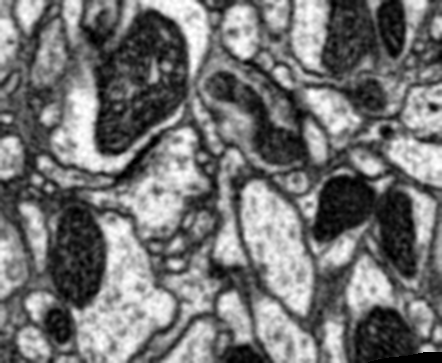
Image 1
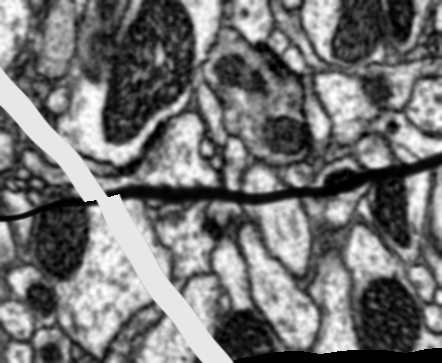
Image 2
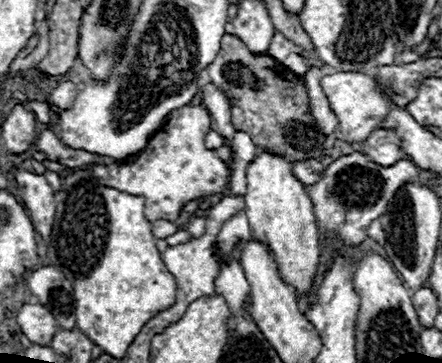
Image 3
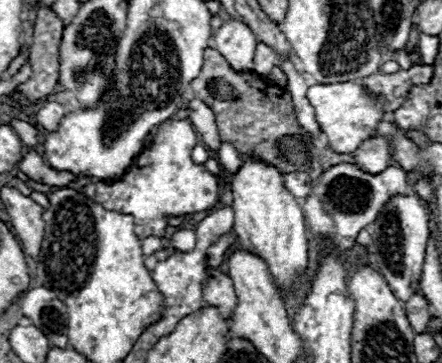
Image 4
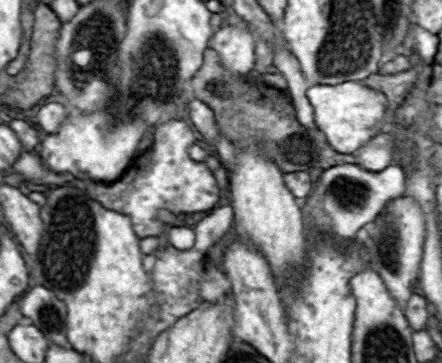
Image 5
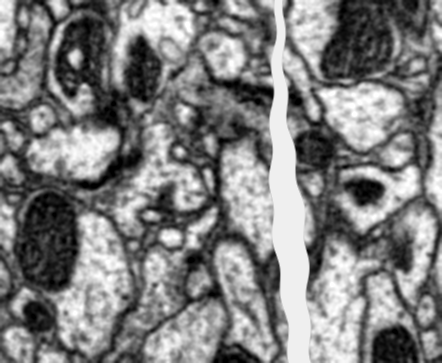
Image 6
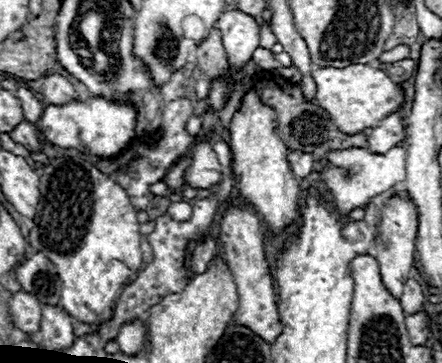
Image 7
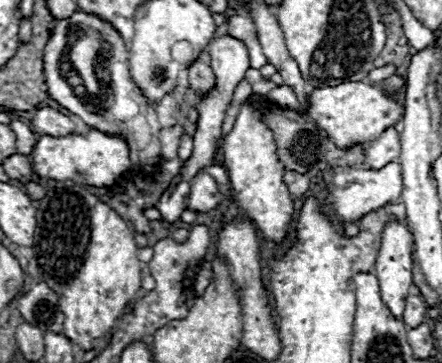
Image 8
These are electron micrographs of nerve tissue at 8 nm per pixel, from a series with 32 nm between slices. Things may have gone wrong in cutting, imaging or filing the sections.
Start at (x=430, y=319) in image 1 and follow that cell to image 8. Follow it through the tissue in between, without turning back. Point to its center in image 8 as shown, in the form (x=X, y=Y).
(x=416, y=308)

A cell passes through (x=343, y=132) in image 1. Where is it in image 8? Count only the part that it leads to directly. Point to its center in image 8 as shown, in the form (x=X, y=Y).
(x=351, y=113)

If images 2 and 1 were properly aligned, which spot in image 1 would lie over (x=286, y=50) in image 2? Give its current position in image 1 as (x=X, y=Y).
(x=273, y=68)

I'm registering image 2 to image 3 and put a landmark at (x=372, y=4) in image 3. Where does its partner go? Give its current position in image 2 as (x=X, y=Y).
(x=365, y=1)

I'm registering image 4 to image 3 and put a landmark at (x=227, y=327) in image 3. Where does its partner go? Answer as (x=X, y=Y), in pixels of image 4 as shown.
(x=221, y=342)

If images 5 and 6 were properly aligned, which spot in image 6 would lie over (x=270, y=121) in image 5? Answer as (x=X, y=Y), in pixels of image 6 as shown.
(x=262, y=121)

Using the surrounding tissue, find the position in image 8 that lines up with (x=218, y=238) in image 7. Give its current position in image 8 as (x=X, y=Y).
(x=218, y=261)

